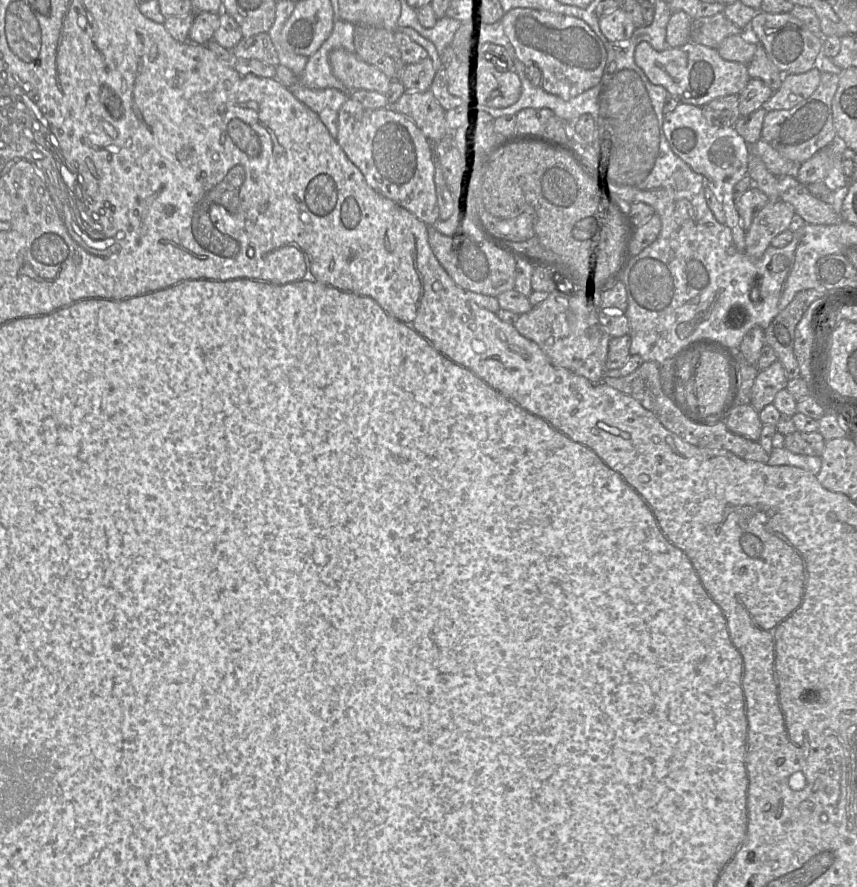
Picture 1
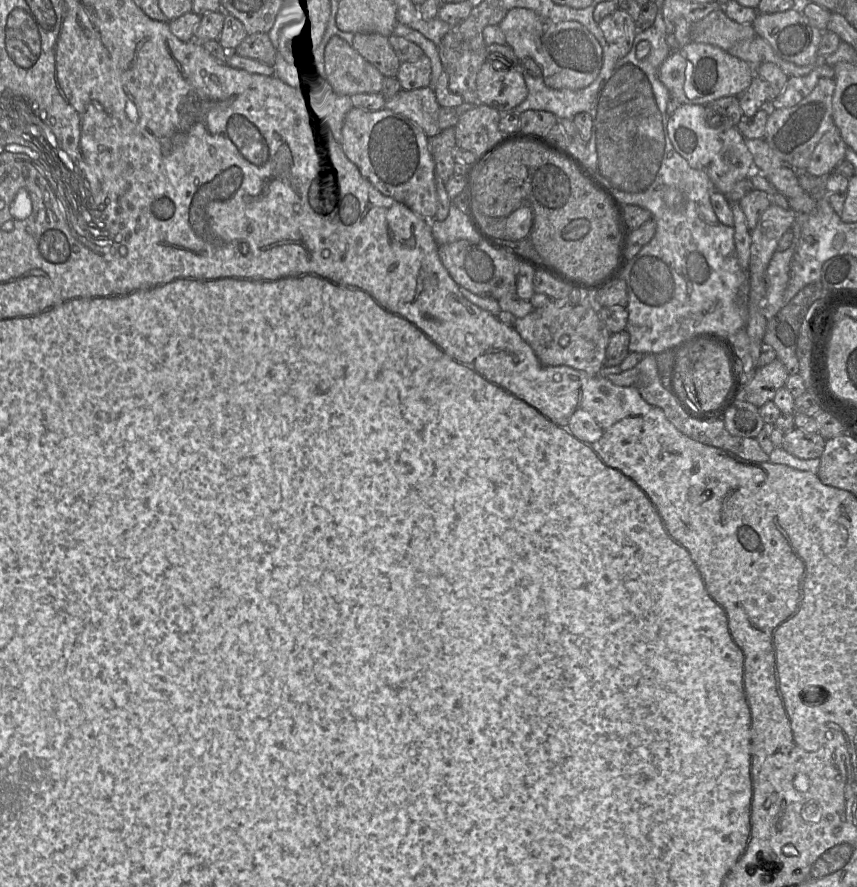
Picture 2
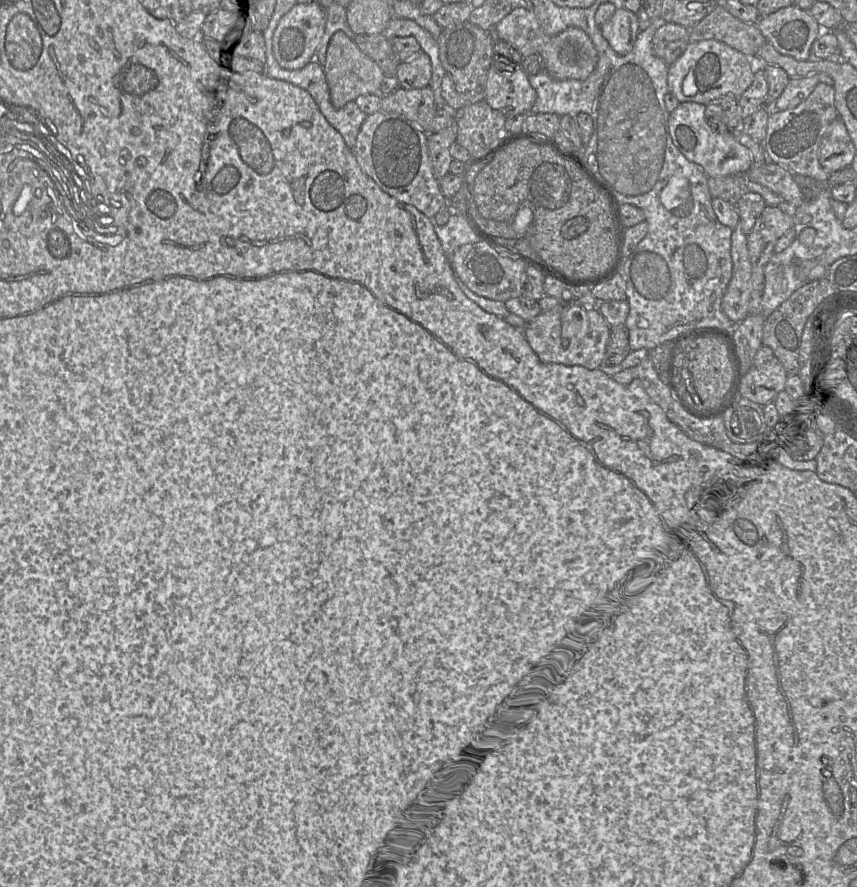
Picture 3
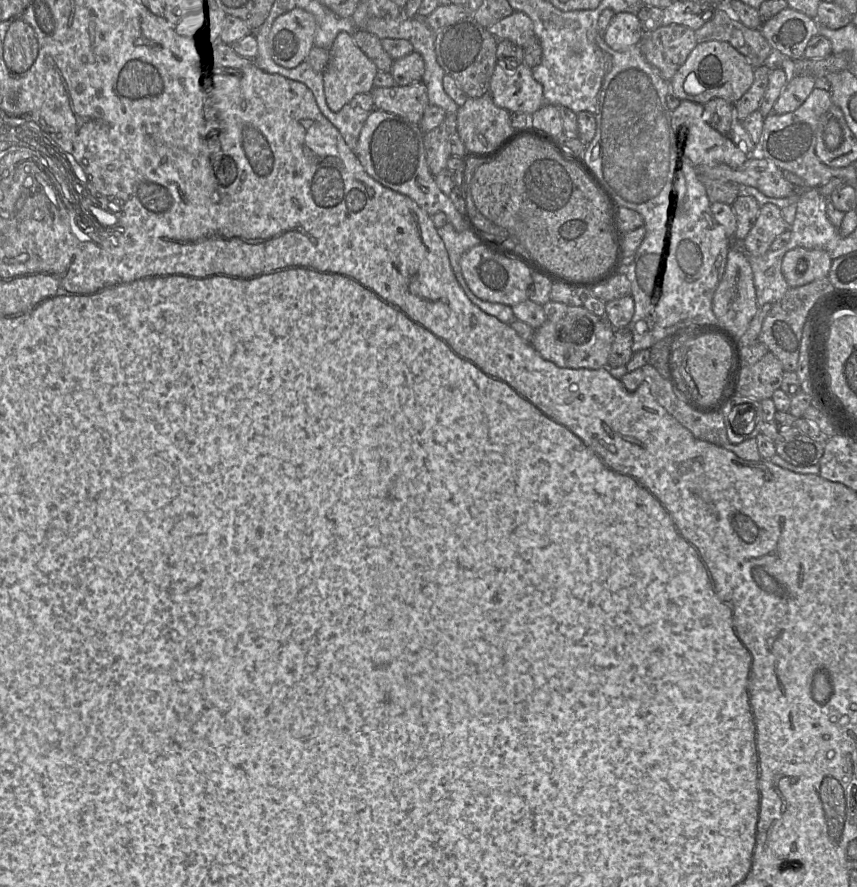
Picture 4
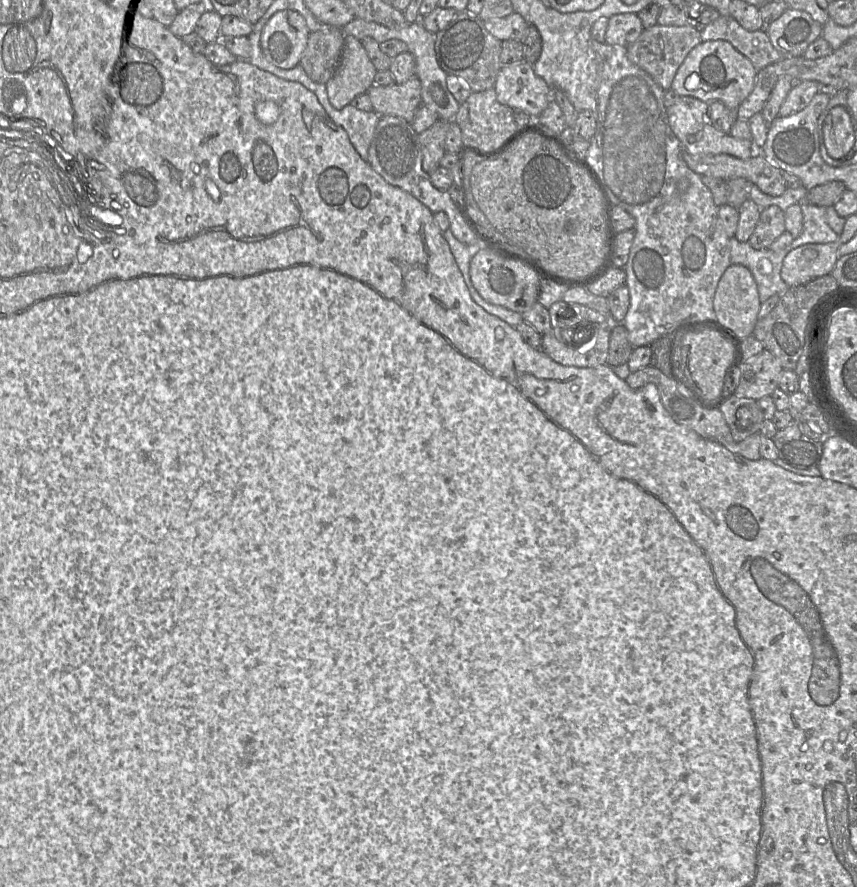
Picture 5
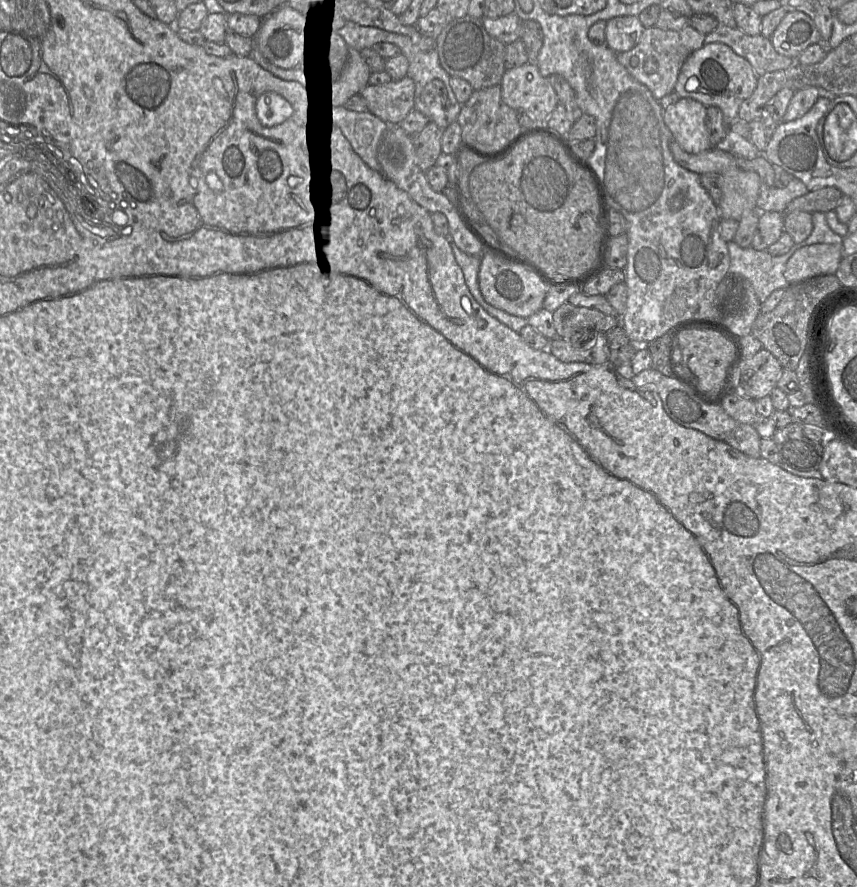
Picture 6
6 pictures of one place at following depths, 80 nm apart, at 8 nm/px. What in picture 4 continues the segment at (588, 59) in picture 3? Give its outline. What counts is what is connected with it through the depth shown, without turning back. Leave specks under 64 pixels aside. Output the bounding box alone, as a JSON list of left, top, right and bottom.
[485,11,535,47]

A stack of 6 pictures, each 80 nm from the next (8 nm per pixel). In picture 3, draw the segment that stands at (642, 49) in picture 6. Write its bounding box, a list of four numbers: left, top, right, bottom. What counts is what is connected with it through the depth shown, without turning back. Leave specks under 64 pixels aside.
[652,23,690,65]

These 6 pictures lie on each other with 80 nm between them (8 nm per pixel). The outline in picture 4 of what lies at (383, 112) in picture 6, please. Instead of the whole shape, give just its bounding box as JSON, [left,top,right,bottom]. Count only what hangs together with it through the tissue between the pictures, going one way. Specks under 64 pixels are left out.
[370,82,429,123]

